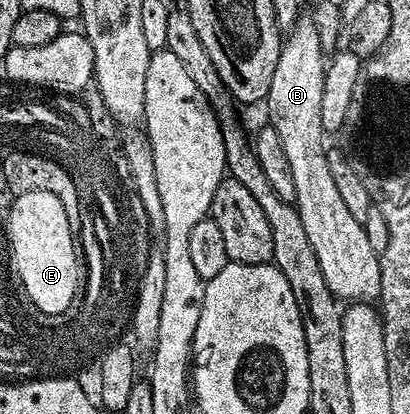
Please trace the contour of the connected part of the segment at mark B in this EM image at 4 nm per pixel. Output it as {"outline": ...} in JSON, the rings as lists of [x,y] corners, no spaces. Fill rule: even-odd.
{"outline":[[[302,17],[294,24],[285,36],[280,61],[276,61],[276,73],[272,73],[272,85],[264,100],[264,107],[270,110],[269,126],[280,133],[280,141],[284,141],[284,154],[288,156],[288,165],[292,165],[292,182],[296,184],[294,203],[300,213],[300,221],[304,221],[304,230],[308,232],[308,241],[312,241],[312,249],[316,249],[316,257],[320,261],[320,273],[324,273],[324,281],[328,281],[328,289],[342,301],[374,301],[382,294],[380,289],[380,273],[382,265],[379,252],[368,245],[366,229],[361,218],[350,212],[346,199],[342,196],[339,182],[335,179],[328,165],[327,144],[322,144],[324,132],[320,125],[320,97],[324,94],[324,73],[327,56],[320,45],[318,24],[313,18]]]}

